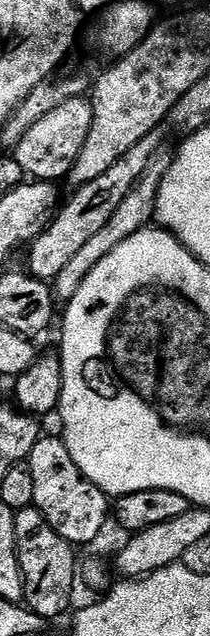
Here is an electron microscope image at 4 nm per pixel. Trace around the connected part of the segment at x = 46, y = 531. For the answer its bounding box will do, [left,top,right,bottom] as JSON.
[16,505,80,620]

